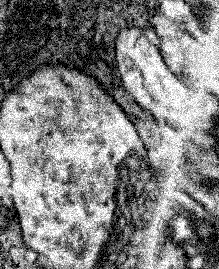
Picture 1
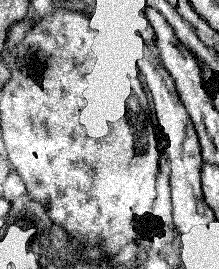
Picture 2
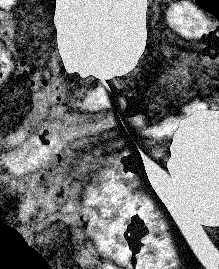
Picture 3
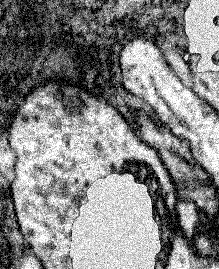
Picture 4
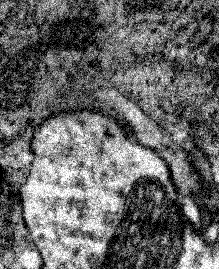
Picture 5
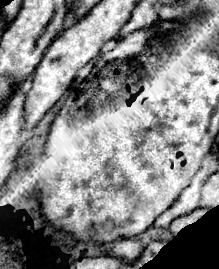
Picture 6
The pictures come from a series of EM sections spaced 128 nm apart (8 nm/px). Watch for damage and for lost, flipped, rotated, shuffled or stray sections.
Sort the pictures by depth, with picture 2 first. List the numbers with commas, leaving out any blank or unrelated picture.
2, 6, 1, 4, 5, 3

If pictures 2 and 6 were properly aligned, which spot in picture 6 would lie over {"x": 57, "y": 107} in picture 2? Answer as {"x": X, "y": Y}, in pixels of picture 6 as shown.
{"x": 116, "y": 180}

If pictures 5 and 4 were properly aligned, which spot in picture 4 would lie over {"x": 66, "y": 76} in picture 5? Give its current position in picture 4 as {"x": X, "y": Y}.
{"x": 51, "y": 72}

